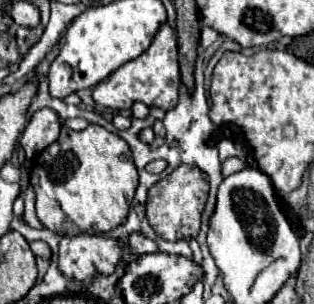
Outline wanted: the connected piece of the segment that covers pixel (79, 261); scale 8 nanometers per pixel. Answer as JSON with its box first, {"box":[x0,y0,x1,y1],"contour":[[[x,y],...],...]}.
{"box":[58,233,158,283],"contour":[[[80,233],[76,237],[64,237],[60,241],[60,251],[58,251],[58,267],[64,275],[78,279],[82,283],[90,283],[94,279],[94,273],[106,273],[110,275],[120,259],[126,259],[126,263],[134,261],[136,257],[140,257],[142,253],[156,253],[158,247],[152,239],[134,233],[130,235],[130,243],[128,245],[120,245],[114,239],[104,239],[102,235],[90,235],[90,233]]]}

